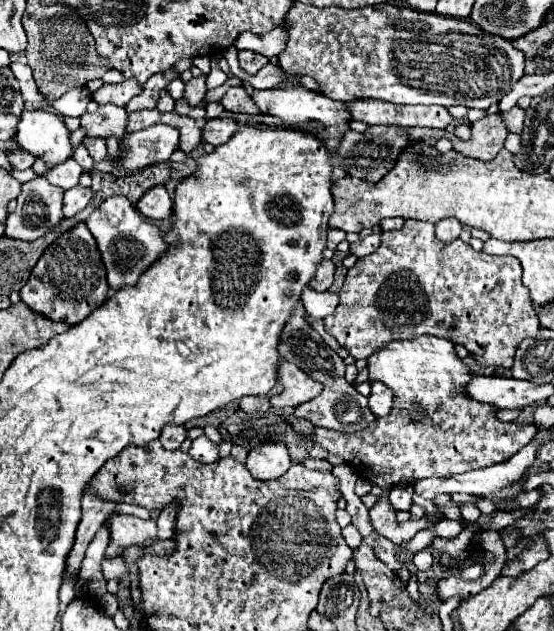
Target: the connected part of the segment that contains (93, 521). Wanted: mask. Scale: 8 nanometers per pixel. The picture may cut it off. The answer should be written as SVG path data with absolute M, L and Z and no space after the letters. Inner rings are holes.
M93 492L83 494L83 518L77 528L77 538L75 538L73 550L69 552L69 558L67 558L67 572L69 574L79 572L87 544L93 540L97 530L103 526L103 522L109 518L109 514L113 514L115 508L117 508L117 502L105 500Z

